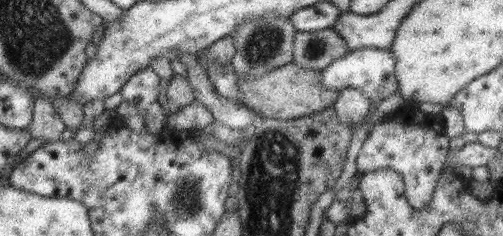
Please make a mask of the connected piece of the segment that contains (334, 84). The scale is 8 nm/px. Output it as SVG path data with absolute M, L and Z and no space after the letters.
M362 48L348 52L319 72L319 81L328 90L360 89L370 100L382 100L397 91L394 57L389 50Z

